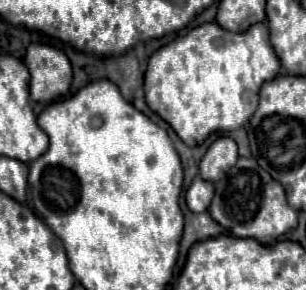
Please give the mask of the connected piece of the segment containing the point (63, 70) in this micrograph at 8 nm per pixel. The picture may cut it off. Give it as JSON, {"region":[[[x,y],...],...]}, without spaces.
{"region":[[[34,44],[26,50],[24,62],[30,70],[30,98],[34,102],[50,102],[52,98],[64,96],[68,92],[72,82],[72,66],[62,50],[48,44]]]}

